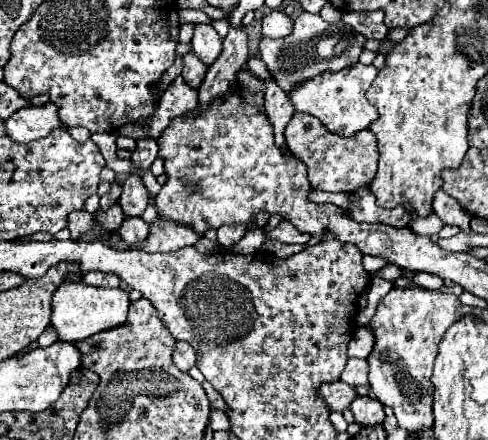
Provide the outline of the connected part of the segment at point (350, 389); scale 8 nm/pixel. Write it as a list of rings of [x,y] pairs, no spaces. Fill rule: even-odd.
[[[332,382],[332,384],[322,384],[320,386],[320,396],[328,402],[330,410],[336,410],[336,412],[344,412],[346,408],[350,408],[352,400],[358,398],[354,386],[346,384],[346,382]]]

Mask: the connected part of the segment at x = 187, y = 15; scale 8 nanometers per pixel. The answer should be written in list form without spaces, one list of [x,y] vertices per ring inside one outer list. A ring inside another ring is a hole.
[[[181,9],[179,12],[179,20],[180,24],[191,22],[206,22],[206,24],[210,24],[212,22],[204,12],[192,9]]]

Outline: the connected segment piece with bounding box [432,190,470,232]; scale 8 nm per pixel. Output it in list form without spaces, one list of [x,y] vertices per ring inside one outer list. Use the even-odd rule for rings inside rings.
[[[444,190],[436,192],[436,198],[432,200],[432,210],[444,224],[454,224],[462,232],[470,232],[470,224],[468,224],[470,214]]]

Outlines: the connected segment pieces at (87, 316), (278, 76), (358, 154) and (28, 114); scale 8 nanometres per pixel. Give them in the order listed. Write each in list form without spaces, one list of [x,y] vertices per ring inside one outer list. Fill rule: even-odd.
[[[64,282],[60,290],[56,290],[52,300],[52,326],[58,332],[58,338],[64,342],[84,340],[92,334],[112,330],[116,326],[124,326],[128,316],[128,290],[122,288],[98,288],[88,286],[84,282]]]
[[[302,12],[294,20],[294,28],[292,28],[292,34],[288,34],[288,38],[272,40],[262,36],[258,42],[258,54],[260,54],[260,60],[266,64],[270,76],[276,80],[276,84],[284,92],[292,92],[296,86],[300,86],[300,82],[306,82],[308,78],[314,78],[316,74],[322,74],[328,70],[336,72],[358,62],[358,56],[364,50],[364,42],[366,38],[362,34],[356,34],[344,22],[328,24],[318,14]]]
[[[304,112],[294,114],[294,156],[306,164],[308,180],[314,190],[352,192],[372,182],[378,170],[376,138],[370,130],[362,130],[352,138],[342,138],[328,132],[322,122]]]
[[[52,102],[42,104],[42,106],[20,108],[6,120],[8,136],[20,144],[44,138],[60,126],[62,126],[62,122],[58,118],[56,104],[52,104]]]

